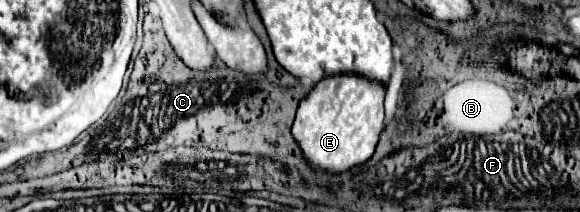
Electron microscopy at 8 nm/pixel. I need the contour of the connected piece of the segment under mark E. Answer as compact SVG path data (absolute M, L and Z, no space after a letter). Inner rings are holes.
M335 75L327 77L321 83L313 87L313 91L299 103L297 117L293 123L293 139L299 145L305 163L313 169L313 173L325 173L325 175L341 175L349 169L365 163L371 159L375 145L379 141L379 131L383 129L383 97L385 89L379 83L371 83L367 79L361 79L357 75Z

